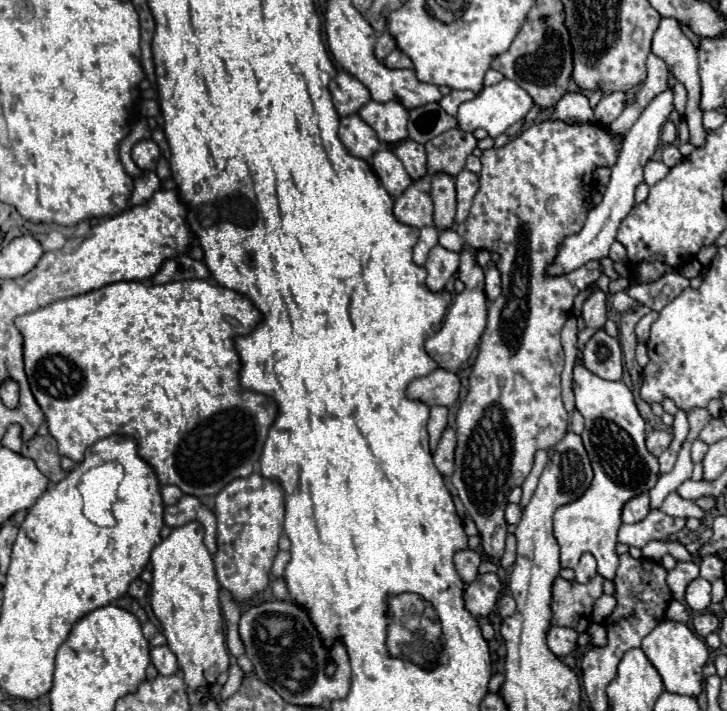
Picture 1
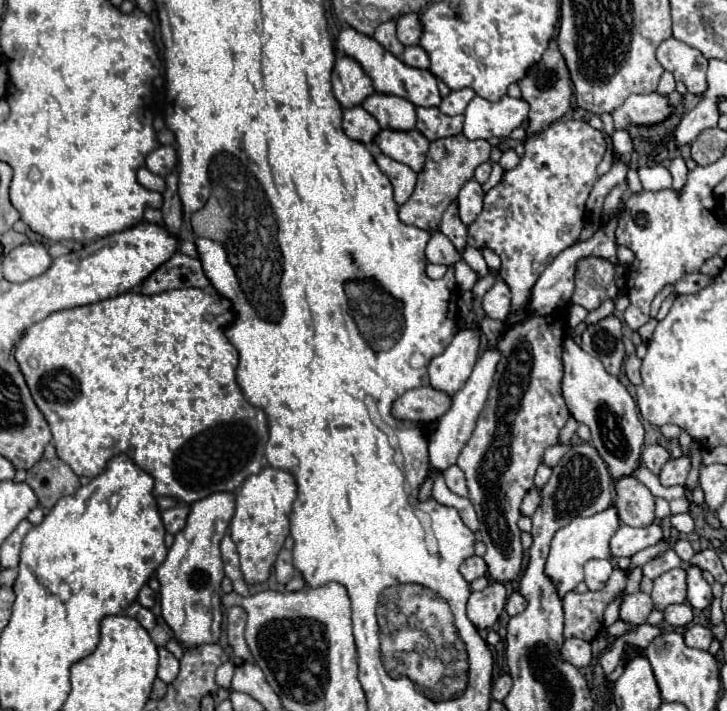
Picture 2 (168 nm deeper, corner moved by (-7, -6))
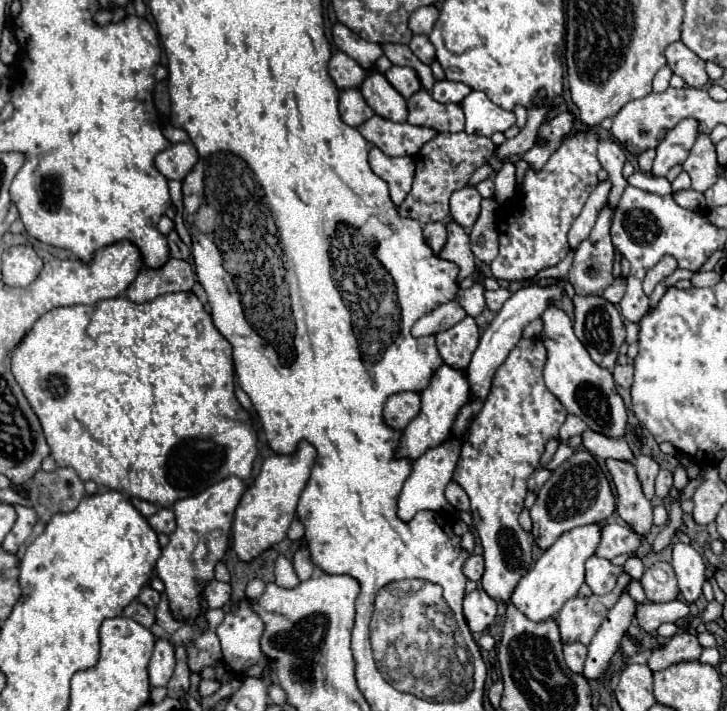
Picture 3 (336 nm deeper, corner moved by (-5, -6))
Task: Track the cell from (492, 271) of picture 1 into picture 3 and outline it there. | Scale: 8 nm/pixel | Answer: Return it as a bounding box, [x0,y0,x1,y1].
[485,288,511,312]

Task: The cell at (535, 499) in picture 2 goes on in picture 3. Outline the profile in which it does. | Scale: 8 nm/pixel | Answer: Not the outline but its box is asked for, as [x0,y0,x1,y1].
[529,468,551,494]

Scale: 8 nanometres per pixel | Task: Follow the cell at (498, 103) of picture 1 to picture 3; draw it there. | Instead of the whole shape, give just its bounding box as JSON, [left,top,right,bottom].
[463,92,515,136]

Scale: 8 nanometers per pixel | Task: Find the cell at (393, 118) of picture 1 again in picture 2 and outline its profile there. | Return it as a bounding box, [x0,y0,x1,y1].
[361,92,415,130]

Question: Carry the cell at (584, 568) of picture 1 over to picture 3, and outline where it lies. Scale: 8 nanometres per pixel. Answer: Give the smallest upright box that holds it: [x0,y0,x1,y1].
[585,556,621,594]

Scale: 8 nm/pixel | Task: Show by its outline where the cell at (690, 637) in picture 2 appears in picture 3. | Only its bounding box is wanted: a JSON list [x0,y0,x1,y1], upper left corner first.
[647,630,703,672]

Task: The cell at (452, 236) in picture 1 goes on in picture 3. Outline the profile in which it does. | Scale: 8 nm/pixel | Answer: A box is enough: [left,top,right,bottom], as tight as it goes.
[457,270,485,316]

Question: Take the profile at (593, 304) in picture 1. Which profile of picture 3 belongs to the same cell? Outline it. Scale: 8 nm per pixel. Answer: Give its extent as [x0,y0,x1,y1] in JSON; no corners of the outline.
[567,206,615,296]

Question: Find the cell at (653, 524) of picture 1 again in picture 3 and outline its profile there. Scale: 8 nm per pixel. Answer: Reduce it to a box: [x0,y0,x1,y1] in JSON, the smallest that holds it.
[597,524,641,558]

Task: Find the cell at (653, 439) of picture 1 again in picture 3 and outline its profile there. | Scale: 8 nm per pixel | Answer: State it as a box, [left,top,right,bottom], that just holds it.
[635,456,659,500]

